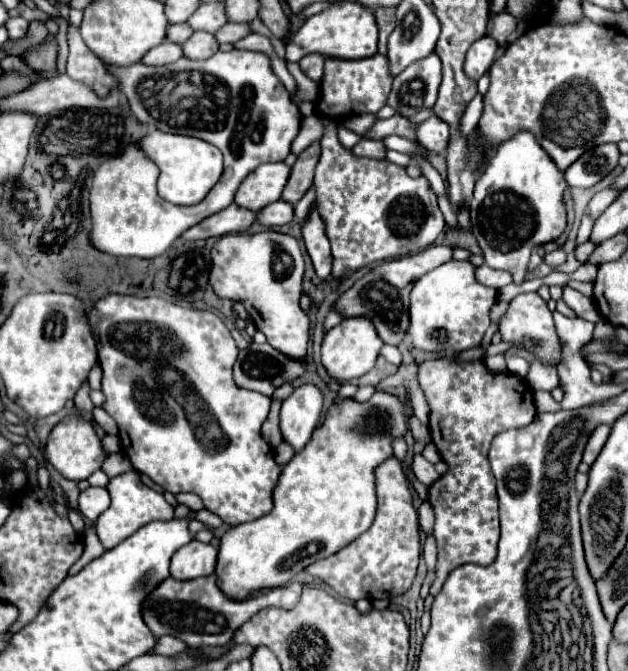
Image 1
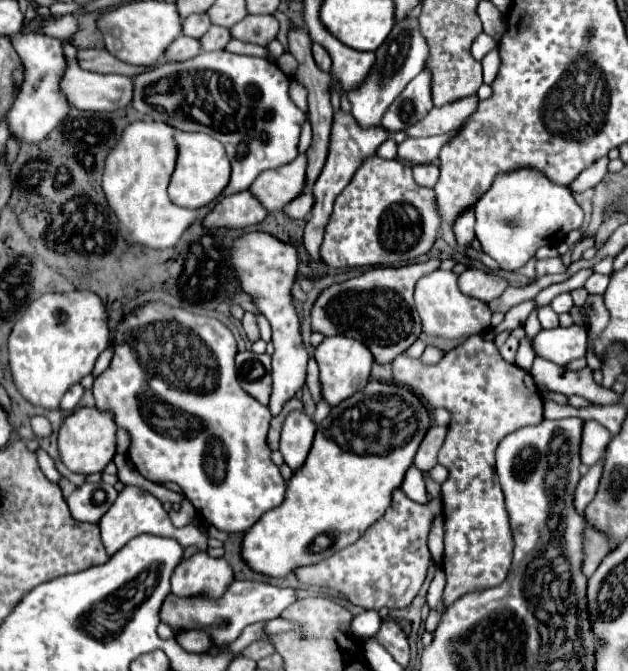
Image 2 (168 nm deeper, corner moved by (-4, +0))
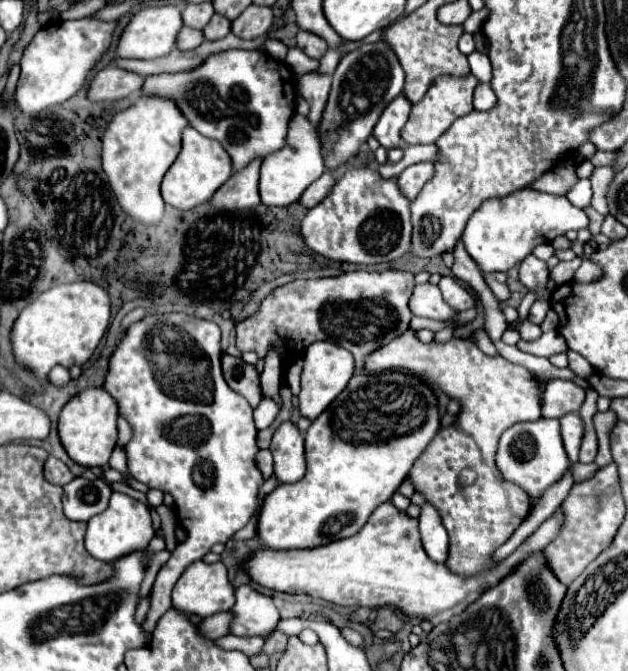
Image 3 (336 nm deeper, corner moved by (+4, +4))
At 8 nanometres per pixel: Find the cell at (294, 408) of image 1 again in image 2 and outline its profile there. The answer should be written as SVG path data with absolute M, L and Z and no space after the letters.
M292 411L282 427L282 437L280 437L280 453L284 457L284 463L292 469L298 471L312 447L312 439L316 433L316 425L304 411Z

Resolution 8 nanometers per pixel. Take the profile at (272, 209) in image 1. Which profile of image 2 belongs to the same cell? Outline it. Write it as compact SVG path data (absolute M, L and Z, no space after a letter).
M306 189L304 195L294 199L294 203L290 203L290 207L284 207L284 211L292 219L306 219L312 211L312 205L314 205L314 193L312 193L312 189Z

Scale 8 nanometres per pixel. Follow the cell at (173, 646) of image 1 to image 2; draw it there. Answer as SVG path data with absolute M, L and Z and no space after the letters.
M190 629L190 631L182 631L176 641L180 643L182 649L190 651L190 653L206 653L214 647L210 635L204 629Z

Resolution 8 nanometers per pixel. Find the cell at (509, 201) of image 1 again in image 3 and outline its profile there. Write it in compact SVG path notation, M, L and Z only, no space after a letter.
M518 189L506 197L486 199L474 217L468 219L462 241L468 255L482 271L508 271L540 243L552 243L556 237L570 229L588 227L588 217L582 209L574 207L566 197L542 193L536 189Z

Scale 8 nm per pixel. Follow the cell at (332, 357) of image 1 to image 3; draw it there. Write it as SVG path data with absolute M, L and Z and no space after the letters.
M318 341L312 343L310 347L304 349L304 369L302 369L302 391L298 395L298 403L300 403L300 413L308 419L316 419L322 409L326 409L330 405L330 401L346 387L346 383L350 381L352 373L354 373L354 357L350 355L350 351L346 351L344 347L338 347L334 343L326 343L326 341Z

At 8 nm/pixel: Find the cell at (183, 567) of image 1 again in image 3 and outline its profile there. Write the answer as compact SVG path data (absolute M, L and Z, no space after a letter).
M222 561L216 563L192 563L182 577L178 579L178 583L174 585L172 591L172 607L186 611L186 613L194 613L200 617L208 617L220 611L228 611L234 605L234 587L228 581L228 571L224 567Z

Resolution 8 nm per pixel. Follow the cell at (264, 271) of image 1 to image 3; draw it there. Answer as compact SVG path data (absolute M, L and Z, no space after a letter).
M262 397L260 405L254 409L254 423L258 429L266 429L278 415L280 407L276 405L276 401L272 397Z

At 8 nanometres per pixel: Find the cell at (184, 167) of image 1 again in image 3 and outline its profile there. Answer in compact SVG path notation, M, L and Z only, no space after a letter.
M186 127L182 131L182 149L172 167L166 171L162 181L162 197L168 205L176 209L192 209L196 205L206 203L214 191L224 185L232 175L230 157L224 147L216 139L208 139L200 135L196 129Z

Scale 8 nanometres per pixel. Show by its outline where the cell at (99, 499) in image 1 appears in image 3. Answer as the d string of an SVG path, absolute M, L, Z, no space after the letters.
M76 477L68 485L64 485L64 515L70 521L88 521L108 507L108 499L108 483L104 483L102 479L88 481L84 477Z

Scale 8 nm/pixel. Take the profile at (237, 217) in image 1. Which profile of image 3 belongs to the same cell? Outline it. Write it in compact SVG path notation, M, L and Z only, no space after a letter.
M254 159L248 167L234 173L210 199L214 207L222 207L222 211L242 211L250 207L258 207L258 171L262 159Z

